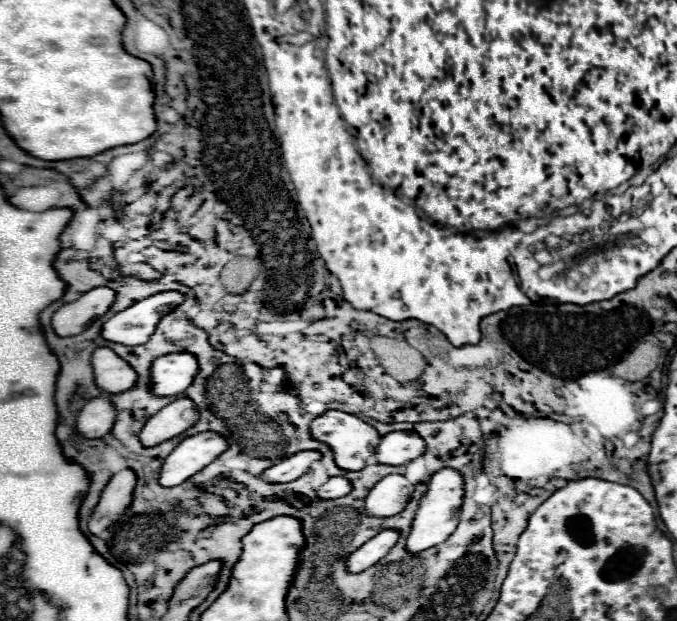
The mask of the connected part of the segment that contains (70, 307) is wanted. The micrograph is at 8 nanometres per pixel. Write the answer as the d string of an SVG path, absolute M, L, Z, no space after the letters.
M107 286L85 292L79 300L61 306L53 314L53 328L59 336L75 336L85 330L93 320L101 318L115 302L115 290Z

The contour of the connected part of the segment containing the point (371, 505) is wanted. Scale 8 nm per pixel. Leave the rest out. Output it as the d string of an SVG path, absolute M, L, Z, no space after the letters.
M389 474L379 480L365 498L365 512L379 518L399 514L407 506L407 500L411 498L413 490L415 484L411 484L405 476Z

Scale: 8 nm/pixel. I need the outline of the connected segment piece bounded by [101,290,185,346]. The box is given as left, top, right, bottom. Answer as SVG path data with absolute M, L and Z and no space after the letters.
M165 290L155 296L149 296L131 308L117 312L103 324L103 338L127 346L145 344L153 334L163 316L171 314L181 302L185 302L185 294L175 290Z

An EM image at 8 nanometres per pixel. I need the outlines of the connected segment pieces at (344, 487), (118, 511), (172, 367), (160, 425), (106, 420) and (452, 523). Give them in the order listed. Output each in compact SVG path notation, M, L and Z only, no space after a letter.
M331 476L323 486L317 488L319 498L341 498L351 492L351 482L345 476Z
M123 468L121 472L113 474L107 488L101 494L101 500L91 514L89 520L89 532L91 534L103 534L119 516L127 510L127 504L131 504L131 496L135 490L135 472L131 468Z
M191 352L165 354L153 362L151 380L153 392L159 396L183 394L199 374L199 360Z
M181 396L167 404L163 410L159 410L155 416L151 416L139 438L145 446L155 446L165 440L171 440L175 436L181 436L185 430L197 424L197 408L195 402L187 396Z
M105 396L91 398L77 416L77 430L87 438L107 436L111 424L115 424L115 408L111 408L111 400Z
M443 468L443 470L435 472L431 482L429 482L429 490L421 498L417 516L413 520L413 528L411 528L411 534L407 538L407 550L421 552L425 548L431 548L431 546L447 540L459 524L459 508L463 506L463 496L465 496L465 484L463 484L463 476L459 470Z

